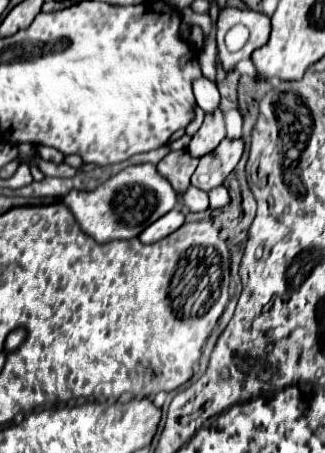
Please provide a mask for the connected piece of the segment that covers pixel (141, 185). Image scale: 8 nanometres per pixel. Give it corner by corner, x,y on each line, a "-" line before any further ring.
143,163
123,169
95,191
71,191
65,195
63,203
71,209
87,235
91,235
97,243
109,243
115,239
137,237
145,227
177,205
177,193
171,183
167,183
167,179
155,171
155,165

